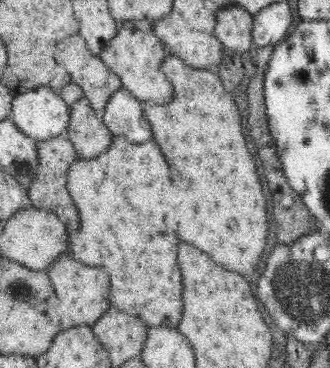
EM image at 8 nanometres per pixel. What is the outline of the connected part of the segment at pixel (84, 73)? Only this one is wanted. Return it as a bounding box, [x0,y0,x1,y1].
[54,35,122,115]

